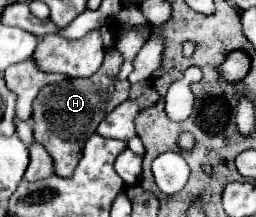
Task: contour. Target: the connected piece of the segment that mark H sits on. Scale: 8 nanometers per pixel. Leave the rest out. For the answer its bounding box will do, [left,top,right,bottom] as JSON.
[33,49,131,177]

